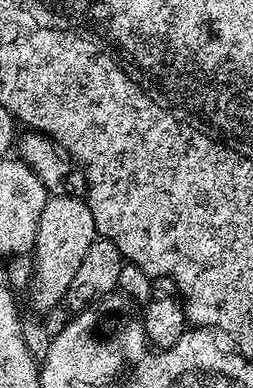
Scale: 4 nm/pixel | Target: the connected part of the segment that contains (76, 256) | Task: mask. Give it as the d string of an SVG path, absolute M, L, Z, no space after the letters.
M49 197L46 208L42 208L42 220L38 224L32 284L26 294L34 309L52 310L67 299L70 280L74 280L90 244L97 238L94 216L90 216L90 208L84 198Z

